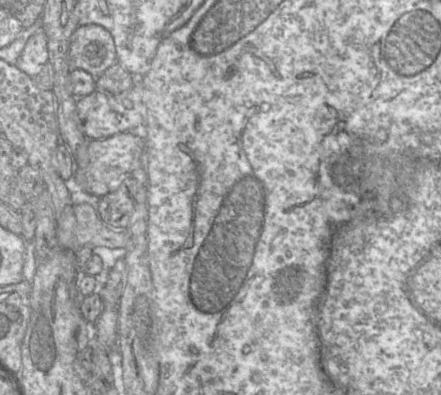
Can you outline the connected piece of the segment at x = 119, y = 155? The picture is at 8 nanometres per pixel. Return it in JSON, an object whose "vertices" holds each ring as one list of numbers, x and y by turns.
{"vertices":[[124,132,105,139,90,140,88,165,78,167,73,178,84,192,94,196,106,195,138,167,138,161,144,154,144,149,144,139,134,132]]}

